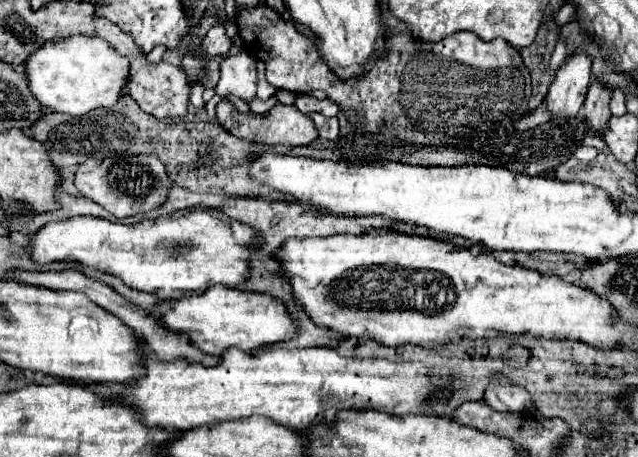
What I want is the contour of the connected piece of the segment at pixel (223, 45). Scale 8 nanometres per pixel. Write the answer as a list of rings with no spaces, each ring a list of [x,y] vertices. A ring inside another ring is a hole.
[[[221,23],[213,25],[207,31],[205,39],[203,39],[203,47],[205,47],[205,51],[207,51],[209,57],[213,57],[213,55],[227,55],[229,49],[231,49],[231,45],[233,43],[229,41],[229,35],[225,33],[225,27]]]

